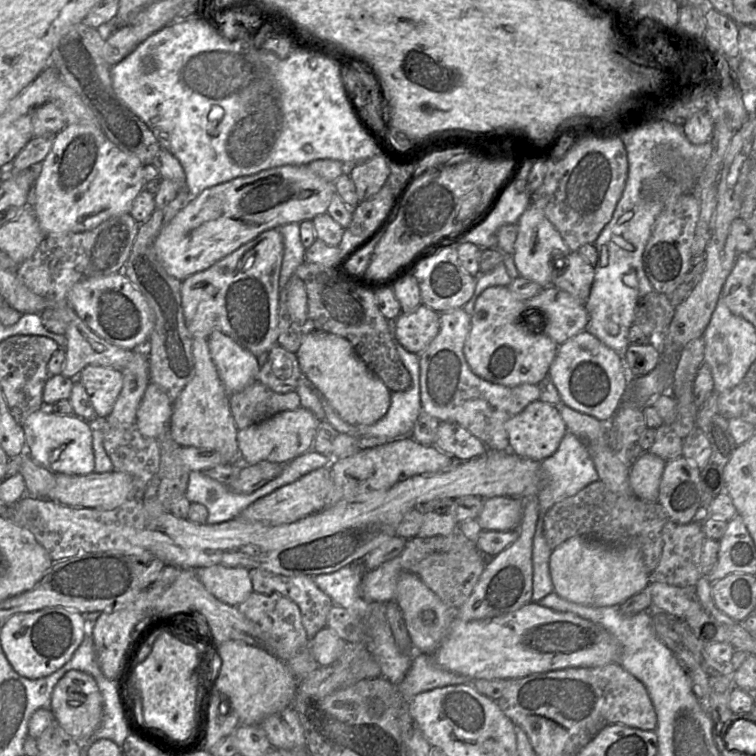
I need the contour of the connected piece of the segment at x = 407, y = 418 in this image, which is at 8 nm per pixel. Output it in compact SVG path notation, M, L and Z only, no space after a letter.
M396 318L387 320L391 339L394 343L396 351L403 362L404 366L409 371L412 384L405 391L392 391L391 403L387 413L377 422L370 425L352 425L342 420L337 412L331 407L326 398L317 390L317 395L320 397L323 409L325 411L325 420L330 423L339 434L348 434L359 438L388 438L398 439L411 434L414 424L422 410L420 398L420 359L419 355L406 350L397 340L396 337Z

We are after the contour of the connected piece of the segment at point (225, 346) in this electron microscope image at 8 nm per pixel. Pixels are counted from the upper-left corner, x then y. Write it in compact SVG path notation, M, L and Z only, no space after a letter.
M220 331L208 337L209 352L228 395L243 390L256 380L260 369L256 356Z

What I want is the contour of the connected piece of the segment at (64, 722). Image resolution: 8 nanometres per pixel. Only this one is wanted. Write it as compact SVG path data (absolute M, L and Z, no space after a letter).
M71 670L55 685L51 696L54 719L77 742L87 740L100 726L103 713L102 696L96 680L89 674Z

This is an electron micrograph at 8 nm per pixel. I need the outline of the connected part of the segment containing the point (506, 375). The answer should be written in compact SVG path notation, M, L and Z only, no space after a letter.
M506 286L488 287L478 296L463 349L466 362L474 374L509 387L537 385L549 374L559 345L544 333L533 334L520 325L519 316L525 310L524 300L516 298Z

